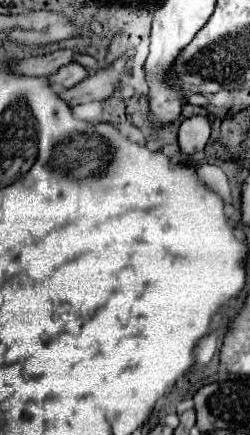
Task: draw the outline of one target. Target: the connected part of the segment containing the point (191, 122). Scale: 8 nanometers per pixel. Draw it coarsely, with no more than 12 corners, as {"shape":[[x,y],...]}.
{"shape":[[207,116],[181,122],[179,148],[193,156],[203,150],[211,134]]}

